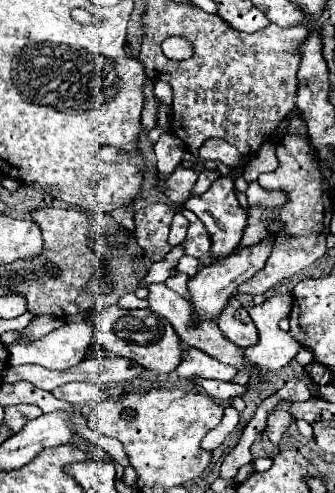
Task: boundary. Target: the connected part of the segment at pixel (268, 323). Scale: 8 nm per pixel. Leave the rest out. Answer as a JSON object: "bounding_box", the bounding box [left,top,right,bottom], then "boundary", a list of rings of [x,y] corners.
{"bounding_box":[245,294,303,372],"boundary":[[[277,294],[277,296],[271,296],[269,300],[265,300],[263,304],[257,304],[257,306],[251,306],[247,312],[251,316],[251,320],[255,324],[259,324],[259,344],[257,346],[251,346],[251,348],[245,348],[245,356],[247,360],[257,366],[261,372],[269,372],[269,370],[279,370],[283,366],[287,366],[295,356],[297,352],[303,348],[301,344],[297,344],[297,340],[293,340],[293,336],[289,336],[289,332],[283,332],[279,328],[279,320],[283,316],[287,316],[291,308],[291,296],[289,294]]]}

